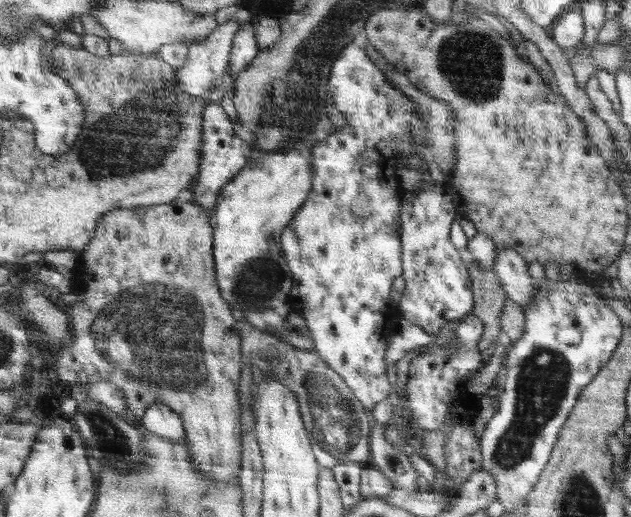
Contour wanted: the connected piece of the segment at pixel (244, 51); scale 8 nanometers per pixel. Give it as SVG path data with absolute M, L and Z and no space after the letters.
M253 22L245 24L237 32L237 38L235 38L235 44L233 44L233 52L231 52L231 68L229 70L233 74L245 72L255 62L255 58L259 54L261 54L261 50L259 50L259 44L257 44L257 34L253 30Z

